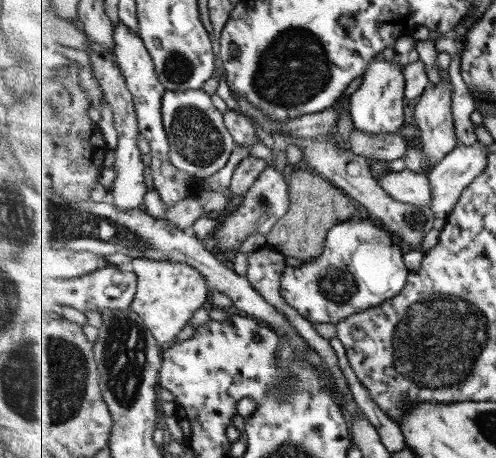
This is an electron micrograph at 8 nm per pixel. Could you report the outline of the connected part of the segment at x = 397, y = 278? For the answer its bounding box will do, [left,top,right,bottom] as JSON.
[281,218,410,325]

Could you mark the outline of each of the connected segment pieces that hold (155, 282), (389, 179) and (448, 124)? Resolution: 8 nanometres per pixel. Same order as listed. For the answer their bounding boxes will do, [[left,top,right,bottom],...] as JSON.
[[131,258,211,349],[376,168,434,207],[414,80,458,169]]

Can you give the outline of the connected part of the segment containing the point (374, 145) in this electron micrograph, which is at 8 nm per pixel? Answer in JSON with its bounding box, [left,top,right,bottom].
[349,127,410,161]

